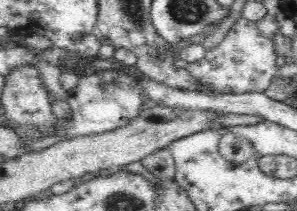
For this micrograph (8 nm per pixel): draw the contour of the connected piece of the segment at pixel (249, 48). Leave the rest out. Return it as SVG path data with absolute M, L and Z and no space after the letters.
M241 17L224 40L206 52L204 59L185 65L185 68L207 93L262 93L271 86L278 71L277 56L274 42L260 34L254 21Z

